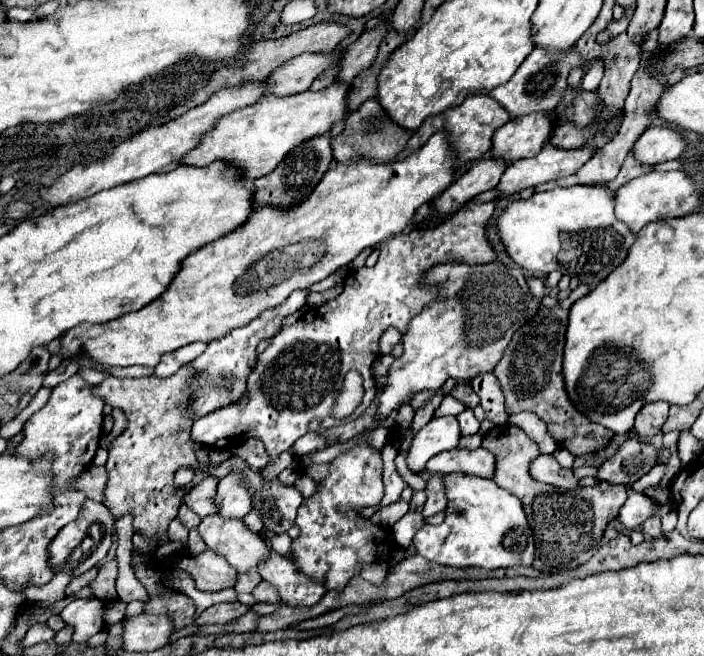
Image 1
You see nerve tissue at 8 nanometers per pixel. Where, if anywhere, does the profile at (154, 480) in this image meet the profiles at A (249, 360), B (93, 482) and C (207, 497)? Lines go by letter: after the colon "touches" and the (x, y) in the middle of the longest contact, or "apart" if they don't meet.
A: touches (189, 391)
B: touches (106, 483)
C: touches (201, 480)

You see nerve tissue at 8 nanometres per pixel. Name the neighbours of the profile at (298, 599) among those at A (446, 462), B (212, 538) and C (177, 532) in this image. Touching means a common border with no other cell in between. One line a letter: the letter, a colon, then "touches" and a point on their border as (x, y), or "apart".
A: apart
B: touches (265, 558)
C: apart

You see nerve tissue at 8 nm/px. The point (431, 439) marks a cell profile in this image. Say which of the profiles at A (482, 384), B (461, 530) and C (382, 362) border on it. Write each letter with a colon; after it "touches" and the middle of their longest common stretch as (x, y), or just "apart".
A: apart
B: apart
C: apart

